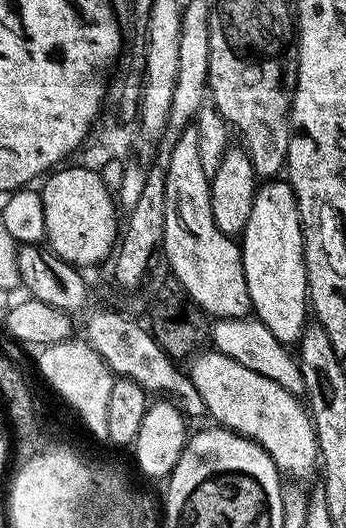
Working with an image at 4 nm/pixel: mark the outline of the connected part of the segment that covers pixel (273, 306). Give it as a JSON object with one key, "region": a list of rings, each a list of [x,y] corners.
{"region":[[[266,180],[254,191],[252,216],[248,216],[246,231],[240,235],[240,247],[244,278],[247,280],[248,296],[251,297],[253,317],[259,318],[287,348],[299,341],[302,331],[308,325],[308,291],[306,288],[306,263],[302,243],[302,225],[298,208],[300,200],[286,180]]]}

